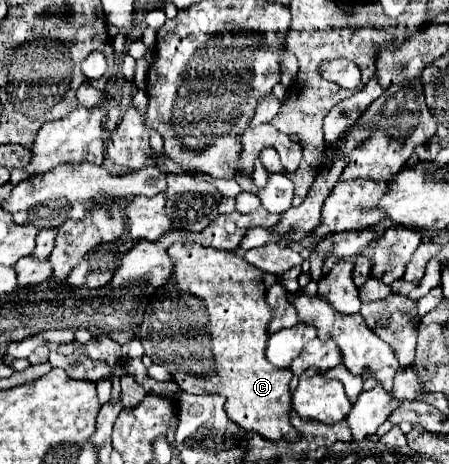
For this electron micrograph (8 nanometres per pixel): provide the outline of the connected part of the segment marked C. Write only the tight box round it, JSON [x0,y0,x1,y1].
[140,244,300,442]

